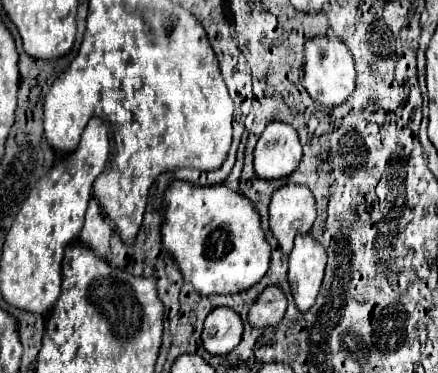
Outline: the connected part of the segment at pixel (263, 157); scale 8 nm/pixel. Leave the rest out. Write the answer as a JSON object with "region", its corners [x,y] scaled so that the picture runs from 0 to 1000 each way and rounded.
{"region":[[[616,327],[580,402],[580,456],[594,477],[635,483],[662,472],[689,429],[680,354],[653,327]]]}

